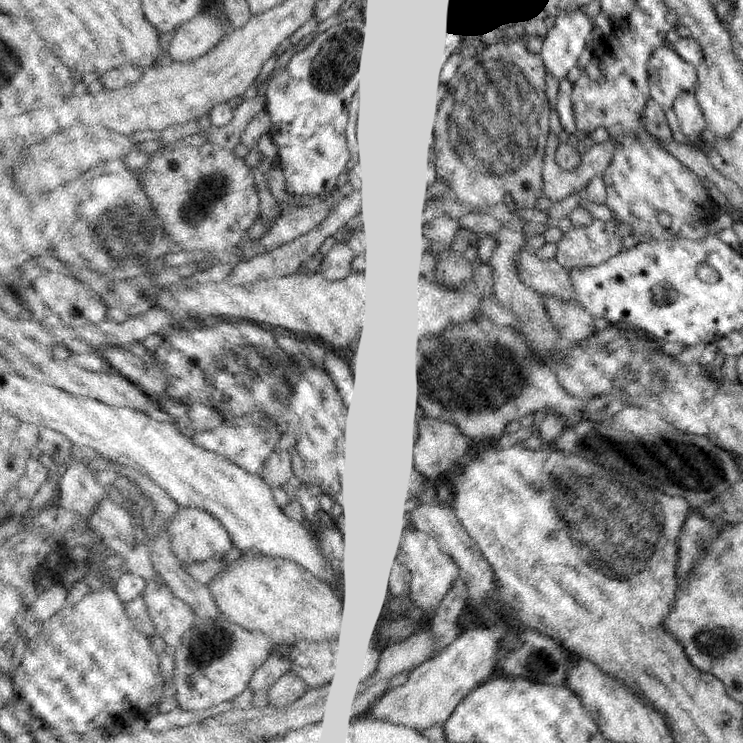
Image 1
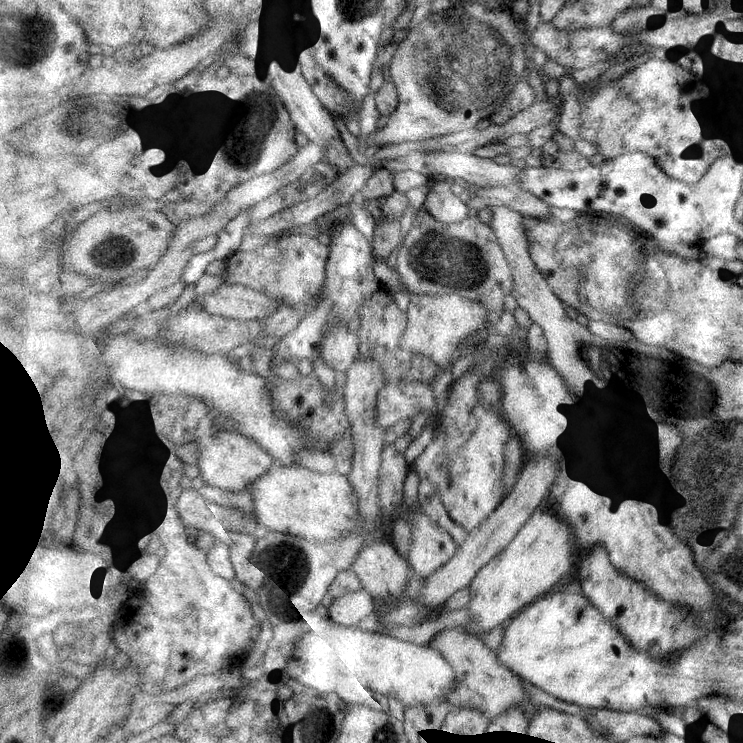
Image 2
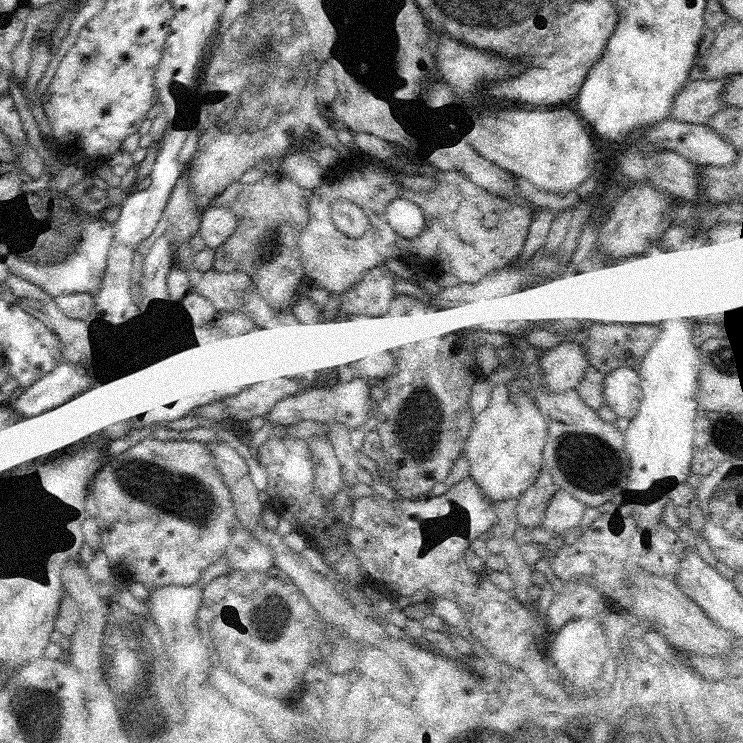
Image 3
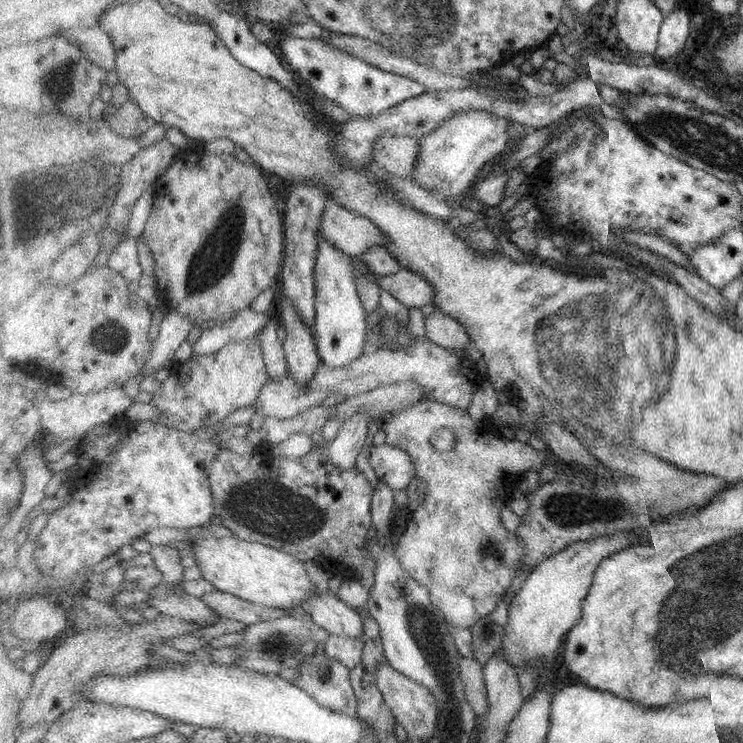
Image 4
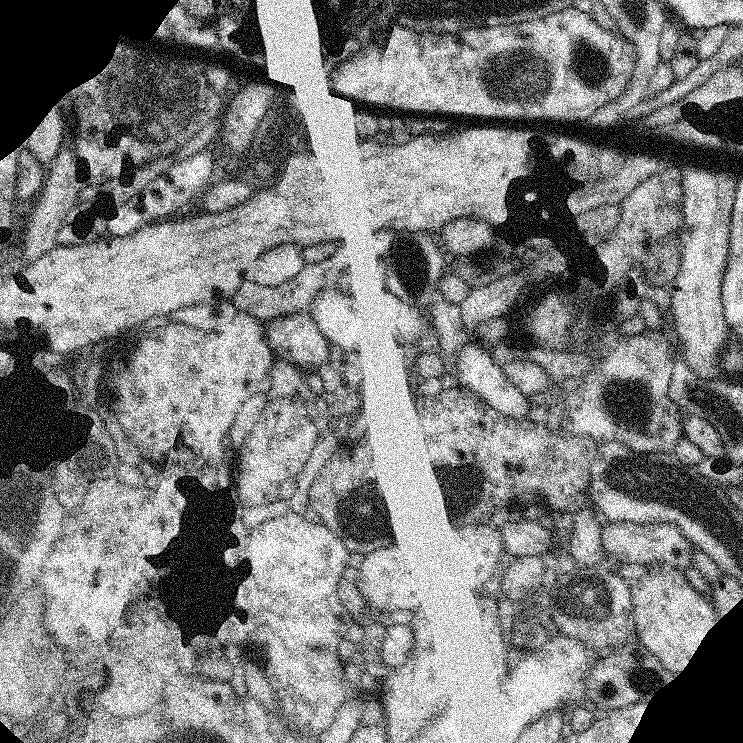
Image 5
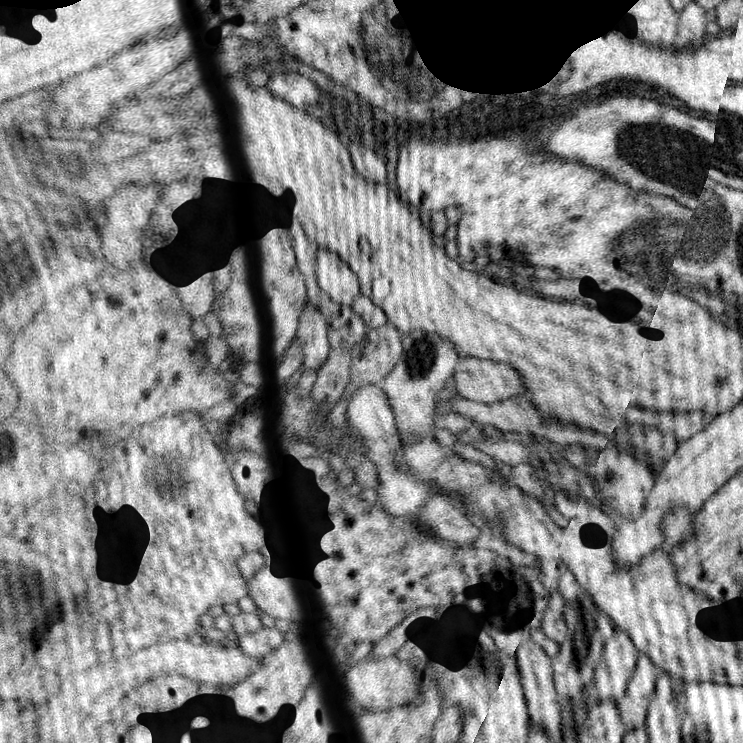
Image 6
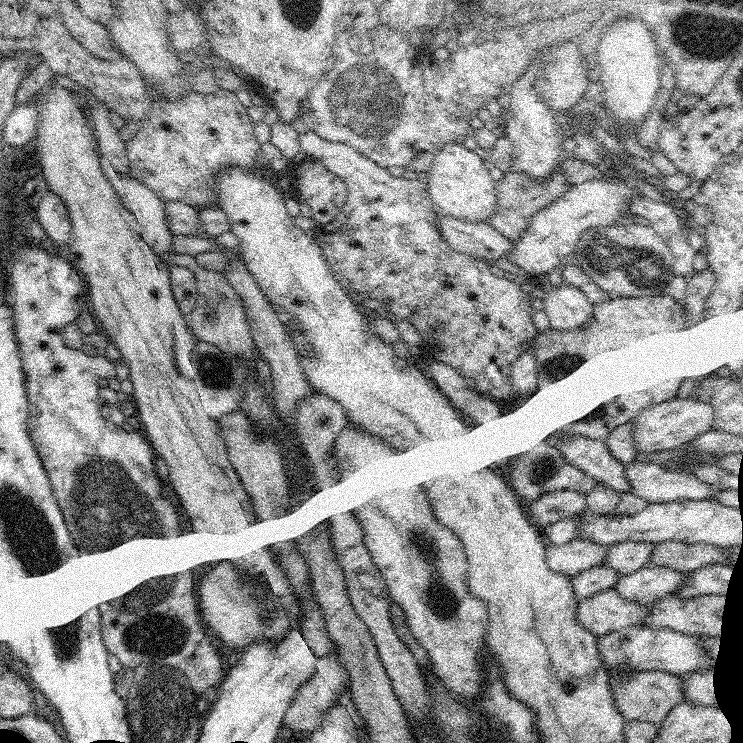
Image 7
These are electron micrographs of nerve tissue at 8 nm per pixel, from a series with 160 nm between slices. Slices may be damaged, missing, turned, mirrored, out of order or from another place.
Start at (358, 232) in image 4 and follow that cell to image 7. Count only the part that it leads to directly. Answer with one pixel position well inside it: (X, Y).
(144, 211)

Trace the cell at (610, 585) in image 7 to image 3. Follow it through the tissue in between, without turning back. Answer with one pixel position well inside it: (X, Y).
(696, 101)

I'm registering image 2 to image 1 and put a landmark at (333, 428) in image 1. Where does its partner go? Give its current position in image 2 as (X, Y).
(379, 322)

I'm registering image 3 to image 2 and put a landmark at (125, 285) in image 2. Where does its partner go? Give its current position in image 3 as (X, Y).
(302, 609)

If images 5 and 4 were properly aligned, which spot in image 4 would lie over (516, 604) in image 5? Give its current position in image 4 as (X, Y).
(253, 623)

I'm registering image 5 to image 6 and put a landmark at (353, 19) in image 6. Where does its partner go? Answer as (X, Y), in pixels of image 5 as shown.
(105, 121)

